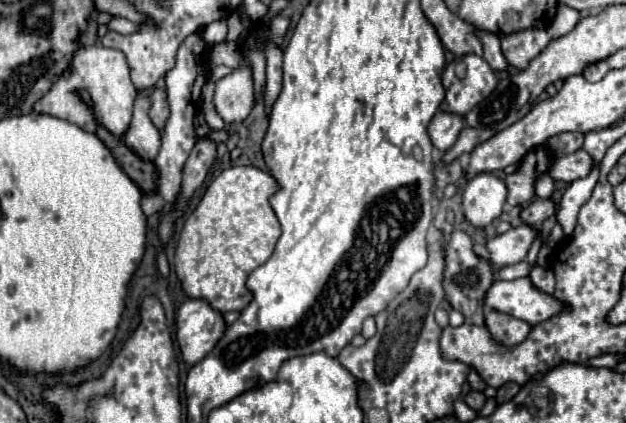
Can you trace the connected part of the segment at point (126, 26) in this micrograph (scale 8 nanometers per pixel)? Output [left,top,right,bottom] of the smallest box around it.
[108,17,140,35]

